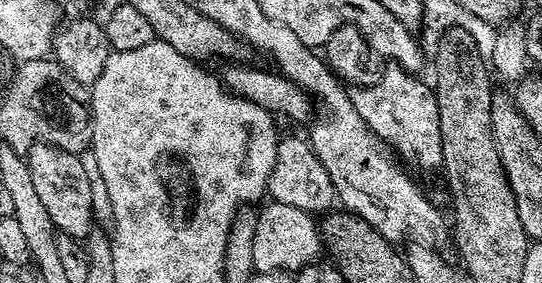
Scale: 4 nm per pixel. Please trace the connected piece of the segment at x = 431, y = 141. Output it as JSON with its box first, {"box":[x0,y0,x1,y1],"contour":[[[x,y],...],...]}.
{"box":[349,67,443,170],"contour":[[[389,67],[384,70],[379,83],[350,88],[349,98],[355,111],[359,111],[359,119],[363,119],[365,126],[378,139],[394,145],[411,164],[421,169],[440,170],[443,166],[443,139],[439,131],[437,95],[421,79],[400,67]]]}

